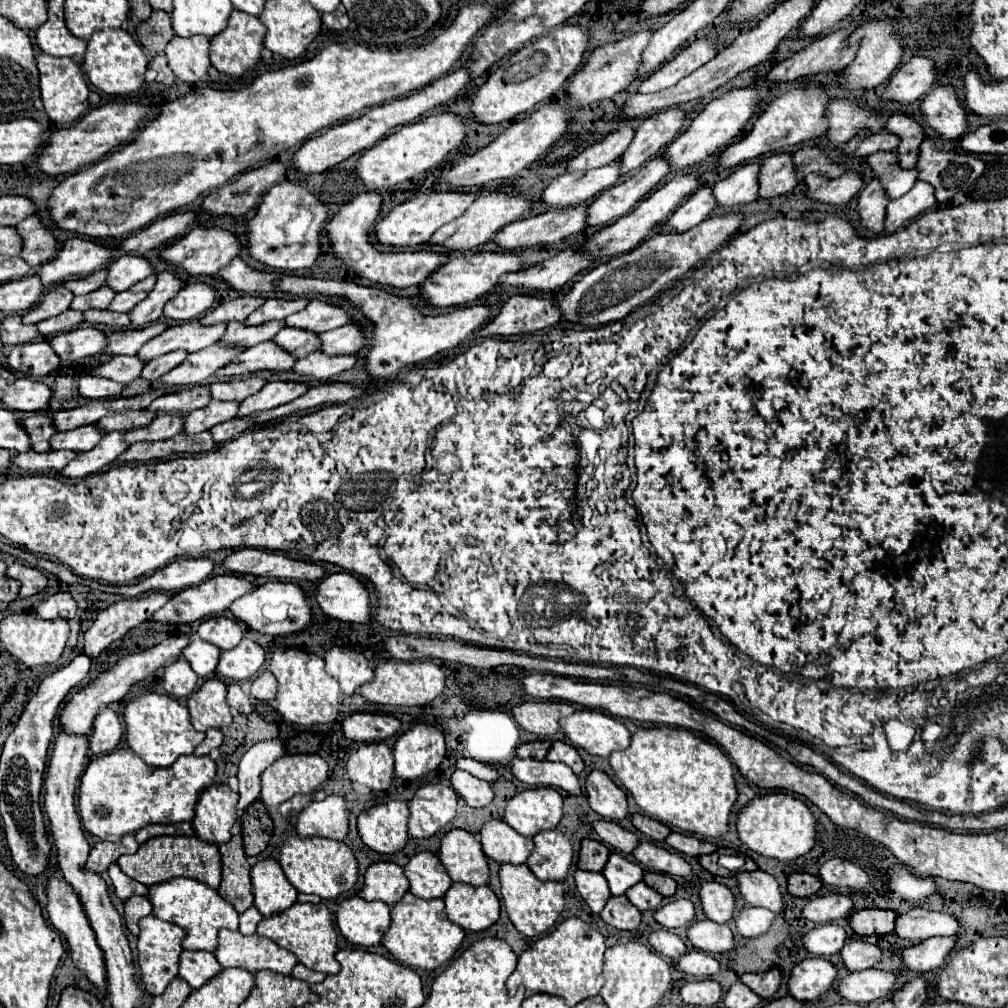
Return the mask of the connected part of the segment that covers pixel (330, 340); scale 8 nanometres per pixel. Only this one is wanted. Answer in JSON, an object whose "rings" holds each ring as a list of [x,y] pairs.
{"rings":[[[348,323],[334,331],[322,333],[322,351],[328,355],[344,355],[358,353],[366,345],[364,329],[358,323]]]}

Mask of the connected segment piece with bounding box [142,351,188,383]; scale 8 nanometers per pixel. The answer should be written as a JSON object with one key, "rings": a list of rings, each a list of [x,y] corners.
{"rings":[[[172,351],[170,355],[162,355],[162,357],[158,357],[158,359],[152,359],[152,361],[148,361],[148,365],[144,367],[142,377],[154,383],[154,381],[160,379],[162,375],[166,375],[166,371],[178,367],[178,363],[182,363],[182,361],[186,359],[186,355],[188,355],[186,351]]]}

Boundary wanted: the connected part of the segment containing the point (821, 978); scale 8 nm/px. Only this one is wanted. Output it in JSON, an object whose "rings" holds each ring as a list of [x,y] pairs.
{"rings":[[[822,957],[804,959],[792,969],[792,977],[788,981],[790,993],[800,1001],[812,1001],[822,997],[836,981],[838,971],[836,965]]]}

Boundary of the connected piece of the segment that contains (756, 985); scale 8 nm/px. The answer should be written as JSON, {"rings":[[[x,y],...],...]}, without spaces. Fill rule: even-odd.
{"rings":[[[770,969],[766,973],[746,973],[740,977],[742,983],[746,983],[756,995],[764,997],[764,999],[770,999],[774,997],[774,993],[780,989],[780,981],[782,981],[782,975],[778,969]]]}

